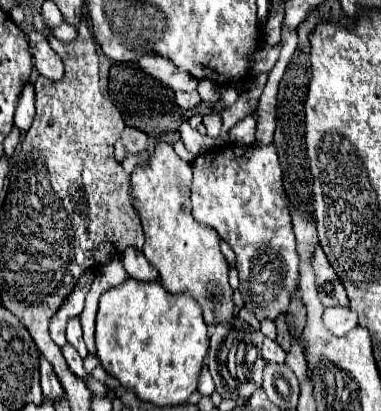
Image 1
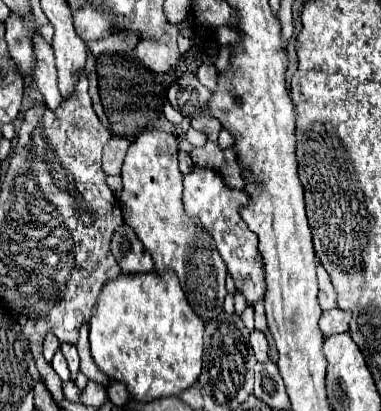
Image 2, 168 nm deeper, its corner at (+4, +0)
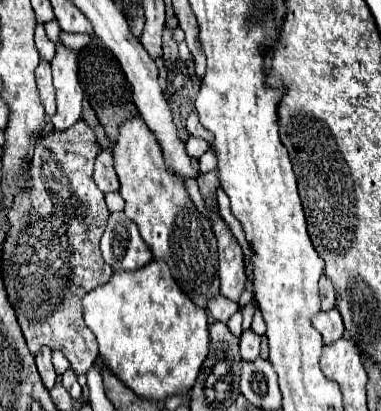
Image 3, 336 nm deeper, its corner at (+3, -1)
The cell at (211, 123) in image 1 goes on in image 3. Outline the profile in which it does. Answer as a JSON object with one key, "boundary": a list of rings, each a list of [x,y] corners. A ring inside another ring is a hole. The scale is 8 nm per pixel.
{"boundary":[[[199,137],[187,139],[187,153],[191,155],[191,159],[199,159],[207,149],[209,149],[209,143],[205,139],[199,139]]]}

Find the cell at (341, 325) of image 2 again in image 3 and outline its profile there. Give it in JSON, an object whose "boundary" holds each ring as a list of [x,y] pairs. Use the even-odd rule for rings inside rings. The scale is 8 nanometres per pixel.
{"boundary":[[[331,309],[331,311],[319,311],[319,313],[311,319],[311,323],[313,323],[313,327],[321,333],[325,345],[329,345],[329,343],[341,339],[343,333],[345,333],[343,319],[341,319],[341,315],[339,315],[337,309]]]}

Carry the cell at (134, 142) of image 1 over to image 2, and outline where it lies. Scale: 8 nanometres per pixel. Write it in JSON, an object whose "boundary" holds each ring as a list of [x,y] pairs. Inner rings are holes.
{"boundary":[[[112,136],[106,142],[104,156],[102,156],[102,168],[106,174],[120,174],[128,146],[130,146],[130,140],[124,136]]]}

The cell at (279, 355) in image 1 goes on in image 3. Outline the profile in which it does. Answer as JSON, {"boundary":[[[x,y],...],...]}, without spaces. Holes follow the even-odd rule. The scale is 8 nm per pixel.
{"boundary":[[[251,329],[245,331],[241,335],[241,341],[239,341],[239,349],[241,349],[241,359],[243,361],[253,361],[259,357],[259,335],[253,333]]]}

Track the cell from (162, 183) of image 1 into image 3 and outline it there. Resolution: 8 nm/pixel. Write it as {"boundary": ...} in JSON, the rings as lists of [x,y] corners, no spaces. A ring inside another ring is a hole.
{"boundary":[[[131,117],[119,125],[119,137],[111,153],[121,183],[119,191],[125,199],[125,215],[137,223],[143,241],[153,251],[153,259],[165,261],[183,293],[205,309],[207,301],[219,295],[217,239],[209,221],[195,209],[183,181],[167,171],[161,147],[141,117]]]}

